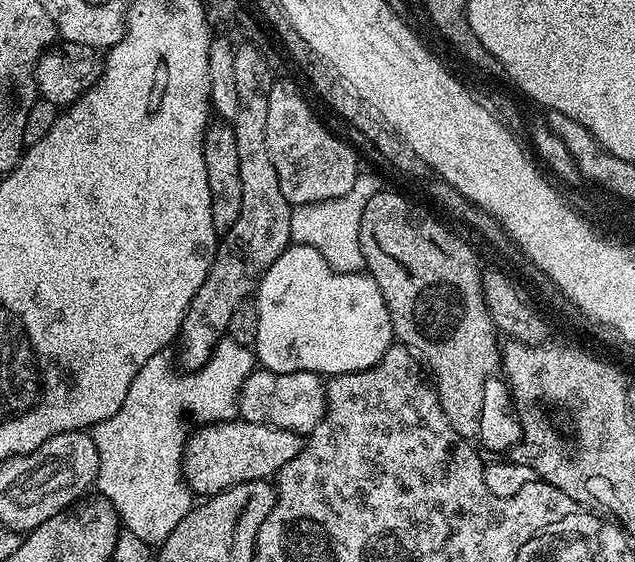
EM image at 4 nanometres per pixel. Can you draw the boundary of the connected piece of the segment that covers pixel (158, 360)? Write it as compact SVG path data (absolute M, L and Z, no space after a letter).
M227 336L217 344L212 358L194 372L179 370L166 352L156 354L144 362L140 374L132 378L124 402L112 418L95 424L92 429L97 450L98 477L95 485L99 495L116 509L121 525L148 545L160 546L168 534L180 524L194 506L194 496L182 477L183 450L192 431L192 425L220 424L238 416L238 395L247 377L256 366L255 353Z

